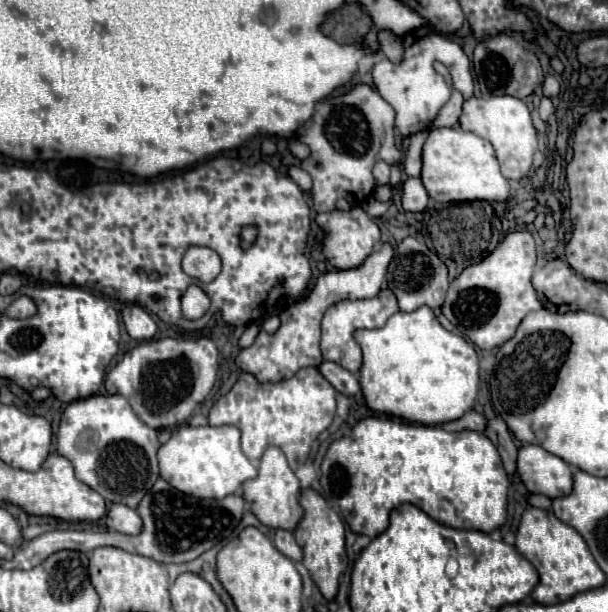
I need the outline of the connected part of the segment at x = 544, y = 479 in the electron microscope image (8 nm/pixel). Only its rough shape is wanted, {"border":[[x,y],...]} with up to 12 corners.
{"border":[[535,444],[519,448],[517,472],[531,494],[573,490],[571,466]]}

